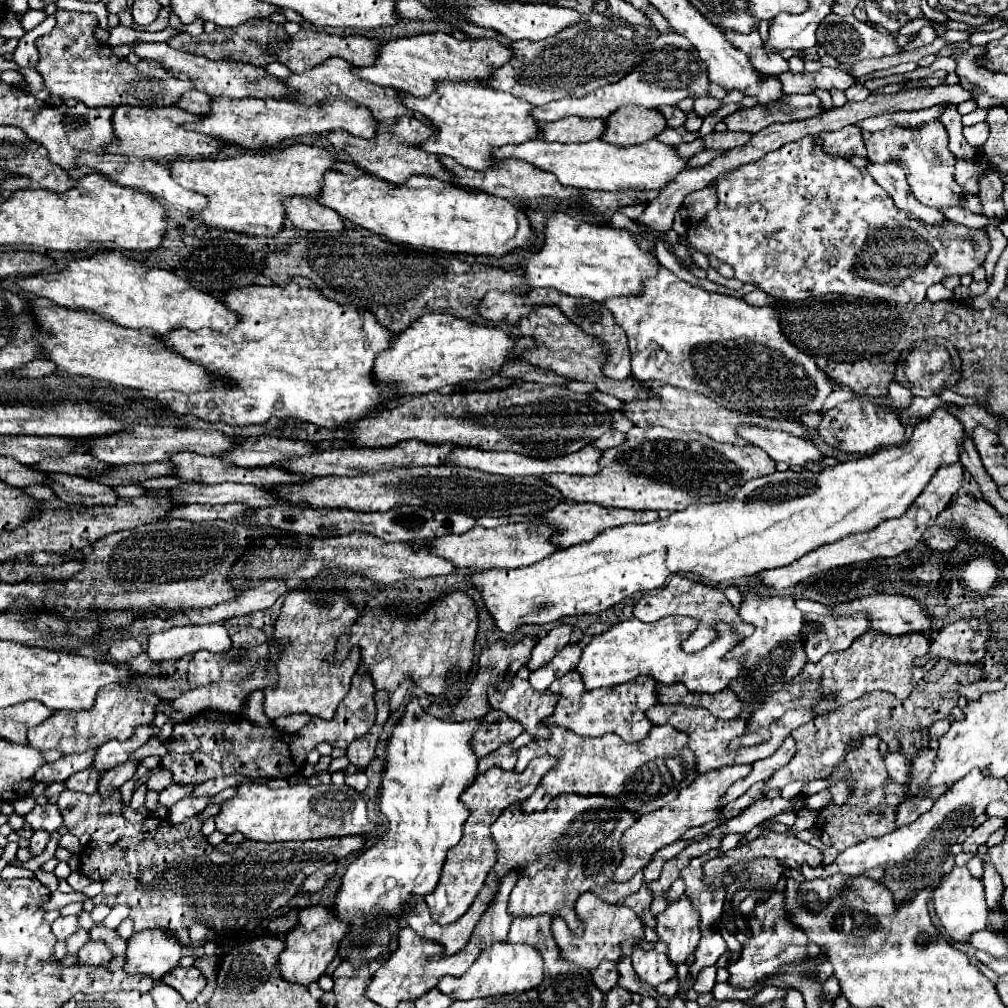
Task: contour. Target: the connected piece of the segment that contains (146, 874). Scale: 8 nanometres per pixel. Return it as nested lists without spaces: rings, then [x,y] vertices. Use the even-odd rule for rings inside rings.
[[[65,789],[59,795],[57,805],[69,833],[87,833],[91,837],[79,853],[79,871],[85,877],[103,883],[103,891],[93,897],[93,903],[105,903],[109,907],[129,903],[135,931],[167,927],[177,931],[185,945],[199,945],[203,941],[203,927],[245,933],[247,929],[253,931],[259,925],[265,925],[281,913],[287,901],[299,893],[303,881],[323,863],[343,859],[365,845],[363,837],[261,845],[249,841],[231,845],[231,853],[223,853],[221,849],[213,849],[201,833],[203,821],[199,815],[193,815],[179,825],[153,819],[139,823],[127,821],[121,813],[123,801],[119,789],[113,789],[109,797]]]

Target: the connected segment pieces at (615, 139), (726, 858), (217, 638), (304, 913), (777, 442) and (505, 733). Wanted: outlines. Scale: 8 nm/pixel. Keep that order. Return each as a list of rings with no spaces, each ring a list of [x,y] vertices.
[[[627,105],[605,119],[601,139],[613,145],[639,145],[657,137],[663,127],[665,119],[657,109]]]
[[[769,833],[767,837],[757,837],[753,843],[741,845],[735,851],[729,851],[725,855],[719,855],[703,865],[705,881],[713,881],[715,867],[719,865],[733,865],[741,859],[751,857],[773,857],[773,859],[791,859],[795,863],[807,861],[811,867],[819,867],[823,863],[823,855],[817,847],[799,841],[797,837],[791,837],[787,833]]]
[[[221,623],[213,625],[189,625],[173,627],[165,633],[153,633],[149,637],[149,657],[153,661],[181,659],[199,649],[211,653],[227,653],[231,649],[231,637]]]
[[[317,903],[317,905],[303,907],[299,911],[299,925],[287,933],[287,939],[285,939],[287,947],[279,955],[281,975],[287,981],[301,983],[301,985],[309,985],[311,981],[317,981],[325,973],[327,965],[333,961],[333,957],[337,953],[337,947],[339,947],[337,929],[347,931],[349,925],[337,915],[337,909],[333,909],[333,905]]]
[[[741,425],[737,435],[751,445],[761,447],[773,461],[789,465],[803,465],[809,461],[821,461],[823,453],[807,439],[795,437],[783,429],[767,429],[761,425]]]
[[[489,711],[483,717],[483,725],[477,731],[477,737],[473,737],[473,749],[477,757],[485,757],[501,745],[513,741],[523,731],[525,727],[519,721],[505,715],[503,711]]]

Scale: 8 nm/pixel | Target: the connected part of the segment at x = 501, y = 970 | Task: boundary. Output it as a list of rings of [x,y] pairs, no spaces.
[[[493,943],[481,951],[477,961],[463,977],[444,976],[439,989],[453,999],[475,999],[475,997],[495,997],[507,993],[523,993],[537,987],[543,981],[543,957],[533,945],[511,945],[511,943]]]

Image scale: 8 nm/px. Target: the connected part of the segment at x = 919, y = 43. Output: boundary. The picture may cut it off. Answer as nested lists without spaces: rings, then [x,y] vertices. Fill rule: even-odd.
[[[923,27],[921,31],[918,32],[917,39],[913,41],[913,43],[909,43],[909,45],[901,47],[903,51],[910,51],[917,49],[917,47],[923,47],[923,45],[927,45],[927,43],[931,43],[937,35],[935,35],[937,31],[935,29],[931,29],[931,27]]]

